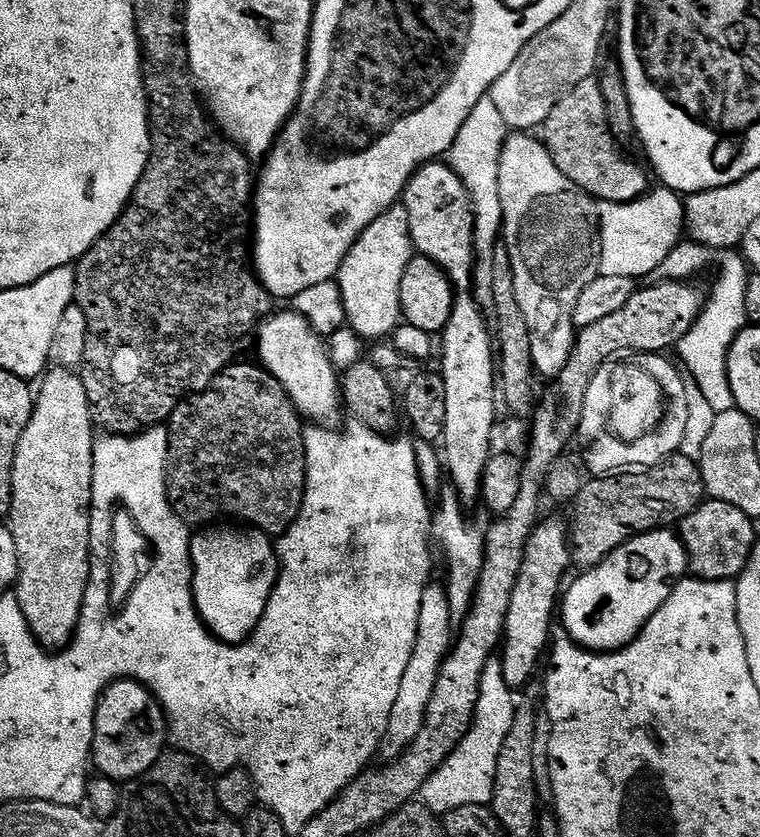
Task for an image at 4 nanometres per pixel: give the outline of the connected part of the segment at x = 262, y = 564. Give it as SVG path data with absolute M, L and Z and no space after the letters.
M208 526L192 538L192 597L200 621L222 644L240 644L258 626L280 575L278 548L260 528Z

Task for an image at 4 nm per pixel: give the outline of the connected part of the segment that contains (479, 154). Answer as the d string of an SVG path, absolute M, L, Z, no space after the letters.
M486 95L480 99L478 106L474 106L474 110L470 110L470 118L462 122L462 130L458 130L458 138L454 138L446 154L448 167L454 170L454 174L458 174L458 178L462 178L470 194L474 214L474 246L476 259L479 261L474 273L477 281L491 281L492 252L502 240L504 219L502 218L502 198L498 190L498 172L502 146L508 141L509 135L510 129L502 118L502 113L495 108L491 95Z

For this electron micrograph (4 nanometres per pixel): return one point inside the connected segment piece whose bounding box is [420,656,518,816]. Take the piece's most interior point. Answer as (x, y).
(466, 778)

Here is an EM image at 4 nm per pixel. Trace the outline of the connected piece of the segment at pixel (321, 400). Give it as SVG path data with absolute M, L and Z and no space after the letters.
M295 310L279 312L277 311L269 316L267 320L261 323L258 329L258 335L255 340L257 339L256 348L260 351L259 363L270 375L278 378L278 382L282 382L286 394L292 399L292 404L305 421L312 420L308 422L315 422L320 426L335 425L334 422L339 418L340 412L342 416L342 389L338 368L336 372L335 366L332 365L334 360L330 355L329 345L326 343L325 337L313 332L310 322Z

